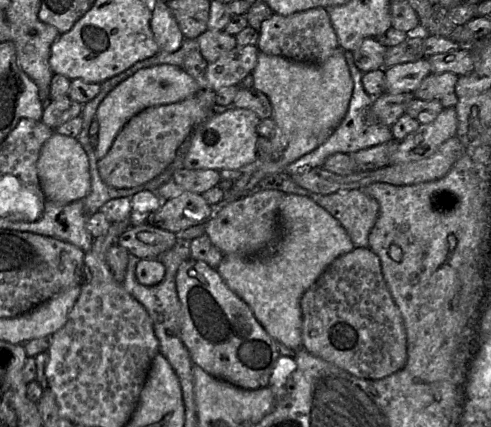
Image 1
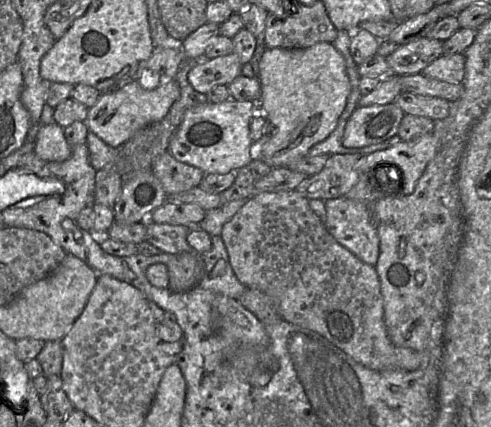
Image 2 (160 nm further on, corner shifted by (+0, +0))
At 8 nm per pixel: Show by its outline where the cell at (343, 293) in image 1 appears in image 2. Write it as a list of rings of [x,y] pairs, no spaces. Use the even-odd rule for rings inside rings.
[[[296,190],[278,191],[278,192],[261,192],[248,198],[245,205],[227,222],[222,229],[221,237],[226,246],[230,264],[239,279],[247,288],[259,290],[266,294],[280,314],[280,316],[295,325],[310,329],[324,336],[336,347],[344,351],[357,362],[373,370],[399,369],[404,371],[414,371],[421,364],[421,355],[410,348],[396,346],[390,339],[385,321],[384,321],[384,304],[380,289],[380,281],[374,266],[366,264],[358,259],[344,246],[339,244],[336,239],[329,233],[325,224],[319,219],[309,205],[307,197]]]

